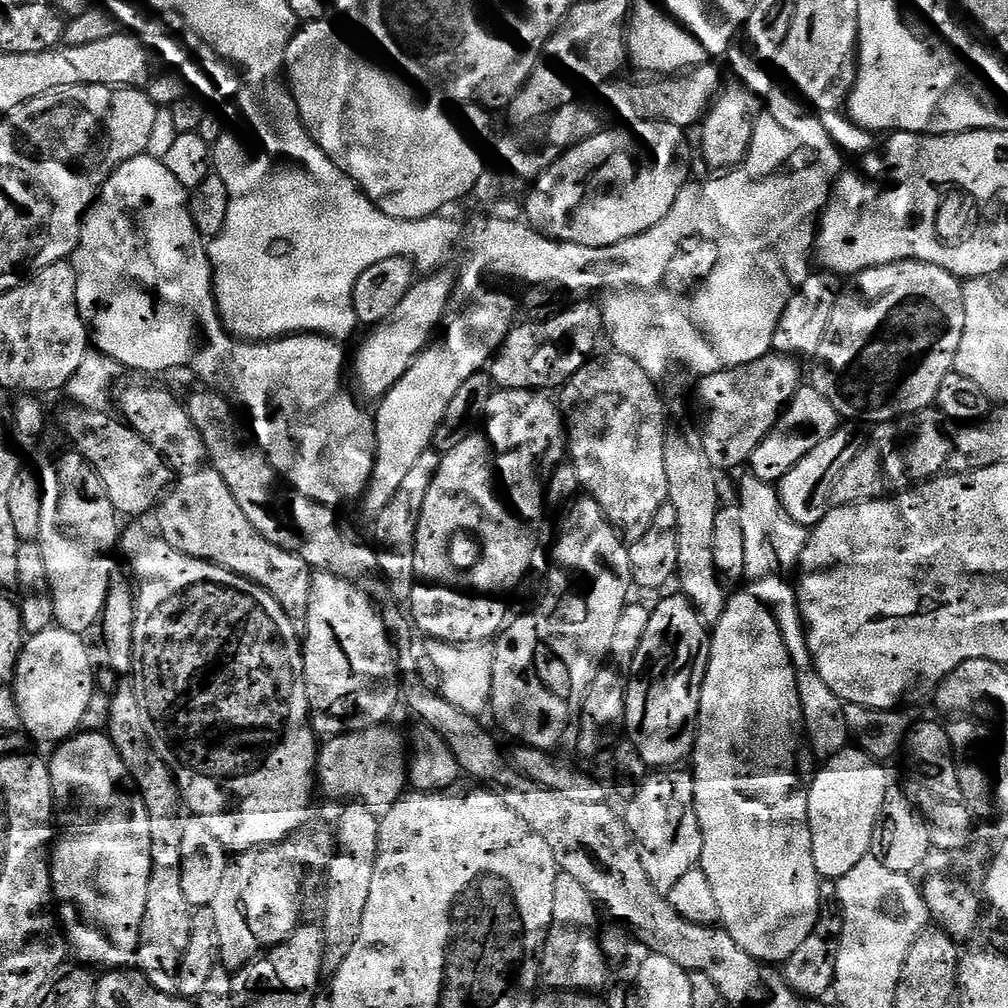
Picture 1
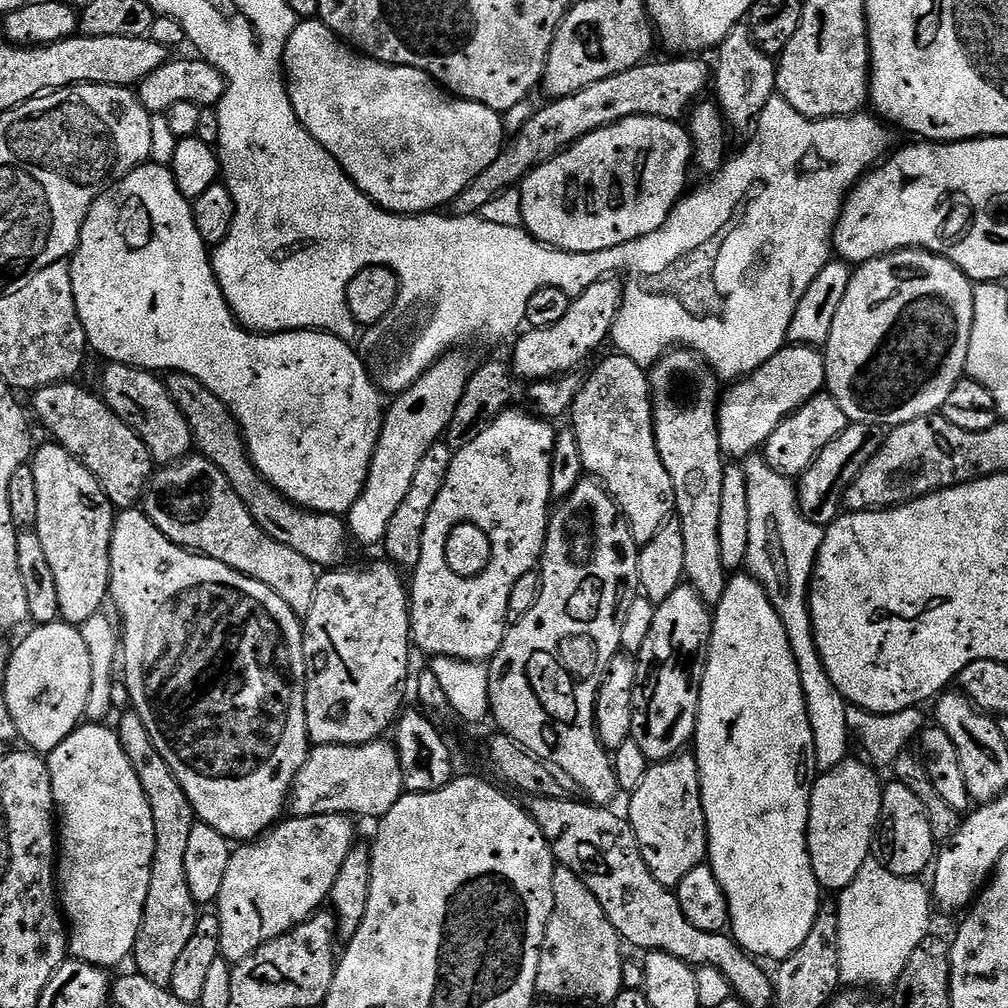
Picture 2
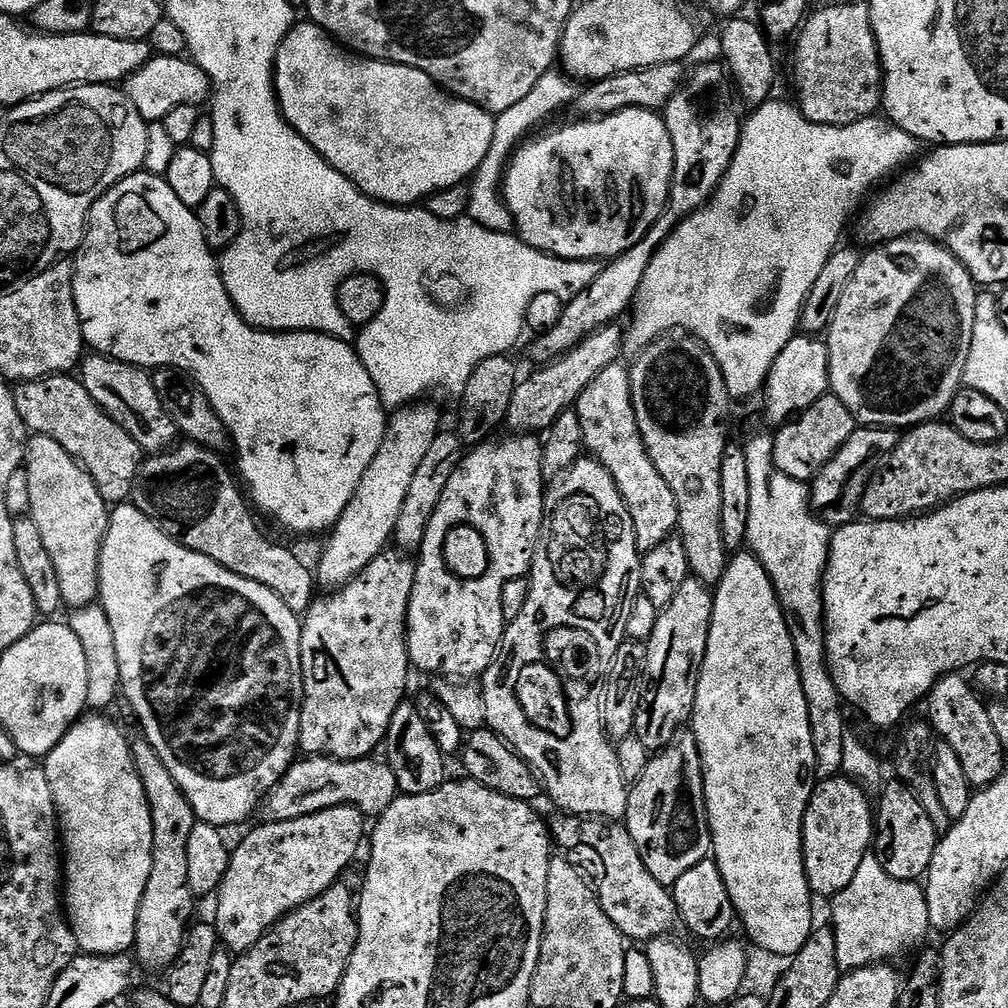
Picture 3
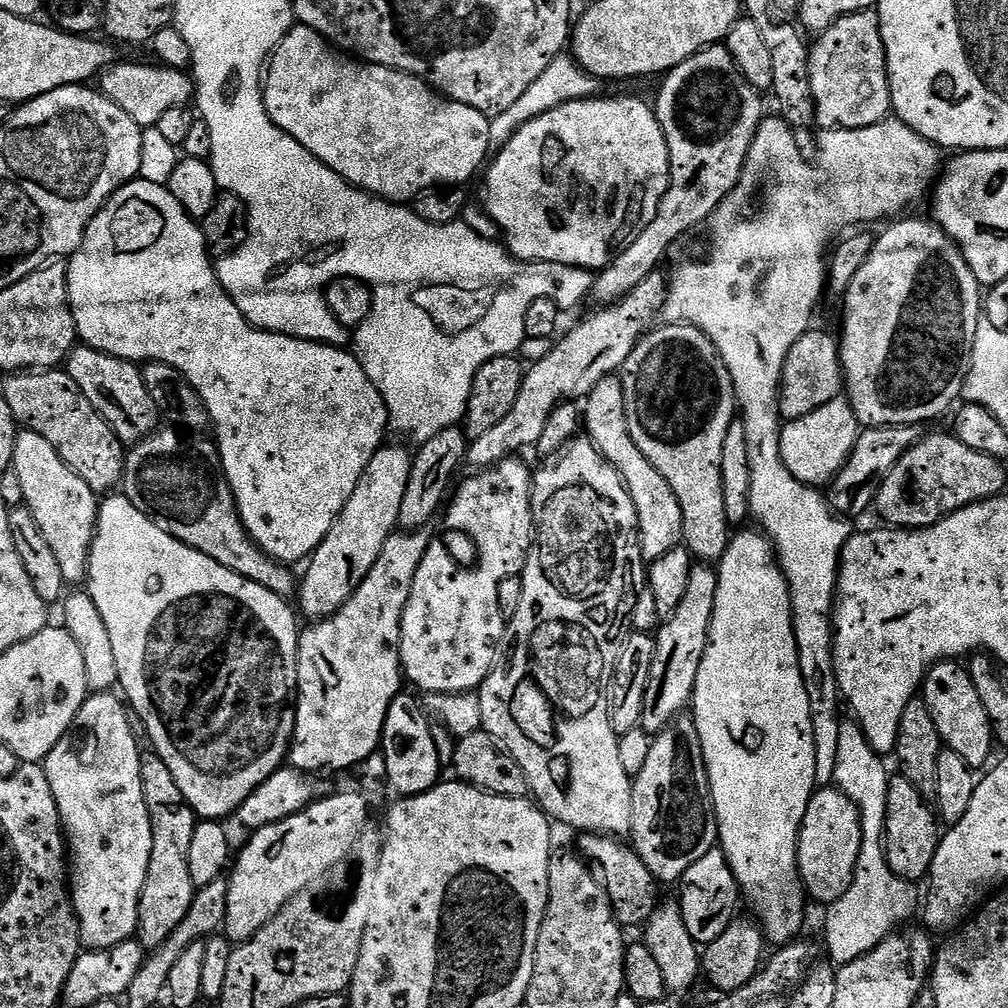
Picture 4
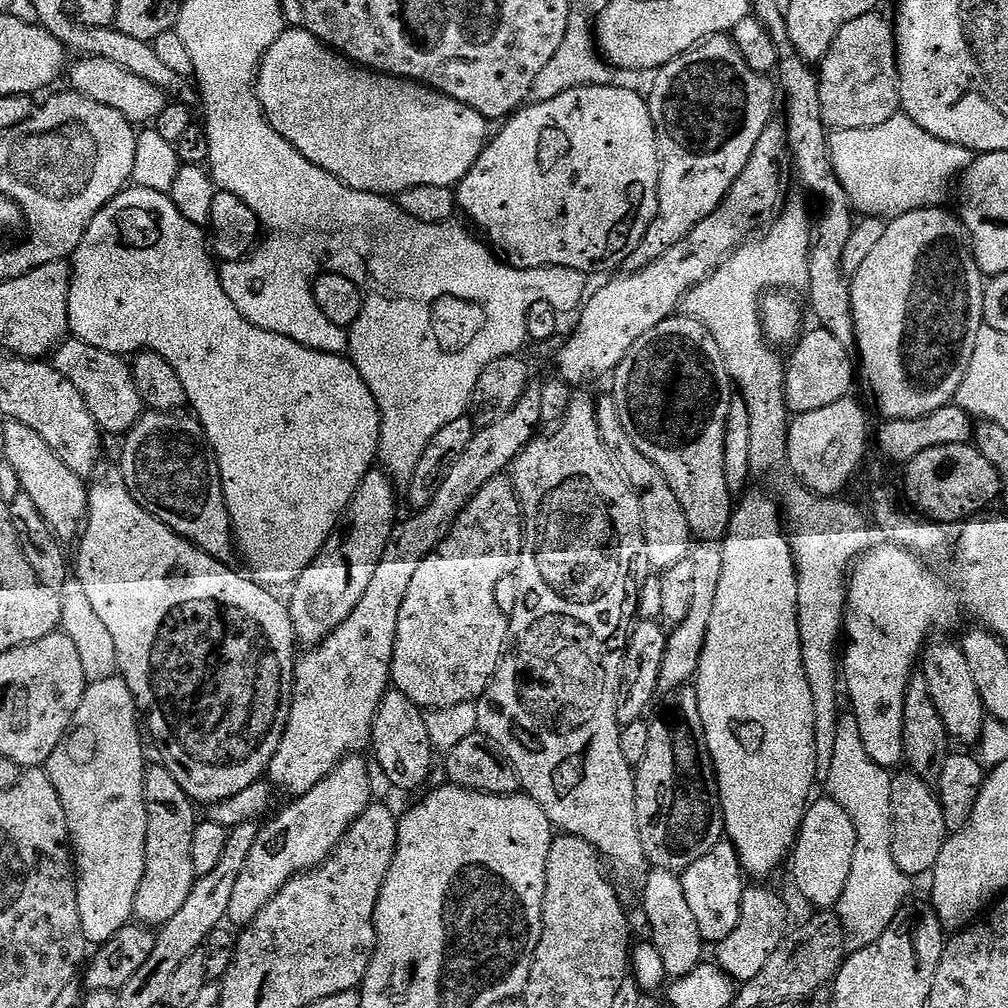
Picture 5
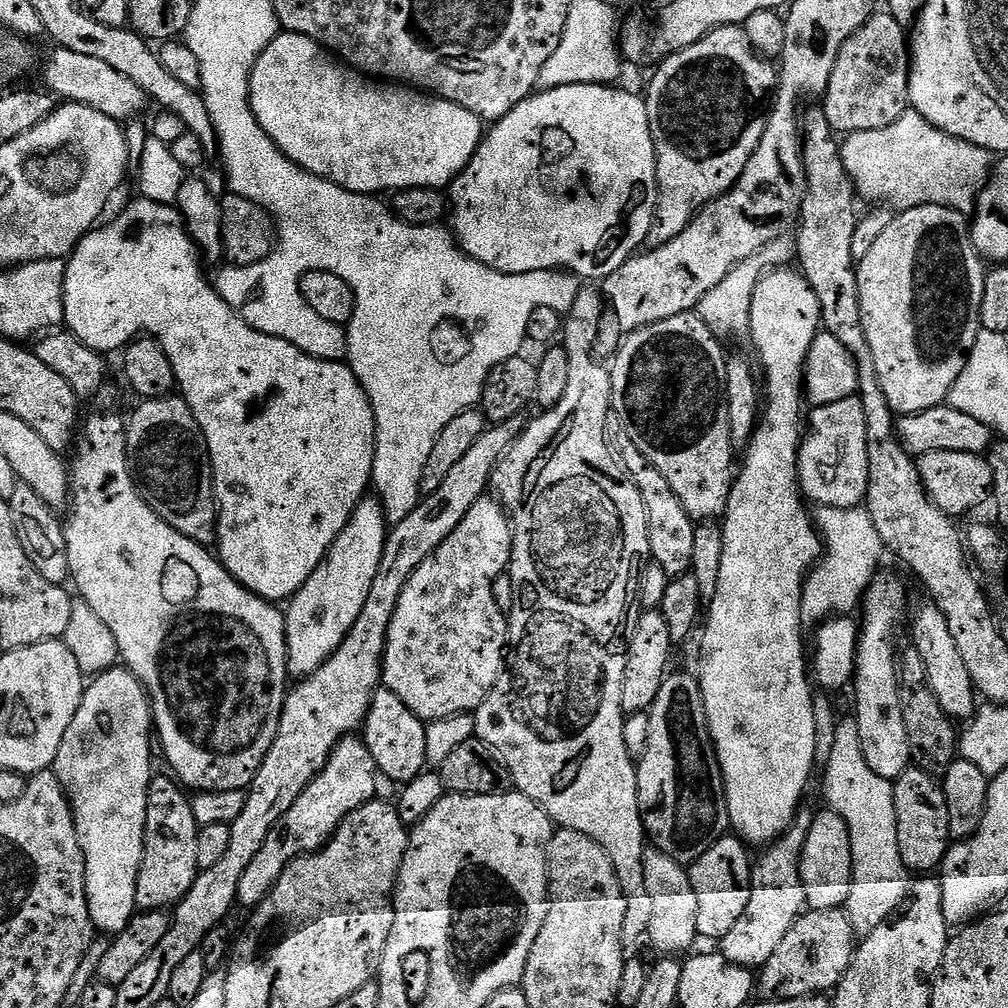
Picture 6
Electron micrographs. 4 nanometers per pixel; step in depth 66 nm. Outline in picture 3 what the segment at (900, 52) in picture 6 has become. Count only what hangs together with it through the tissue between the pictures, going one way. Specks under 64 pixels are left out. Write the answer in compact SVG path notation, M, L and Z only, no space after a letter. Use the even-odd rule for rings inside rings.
M841 2L838 6L830 6L829 8L817 7L805 19L798 35L795 37L794 43L796 43L796 96L800 99L798 111L811 124L825 124L826 126L853 124L856 120L865 120L867 116L875 116L881 111L882 101L884 99L884 69L880 67L880 51L878 50L878 42L876 41L874 26L872 25L872 9L867 3L848 4L848 2Z

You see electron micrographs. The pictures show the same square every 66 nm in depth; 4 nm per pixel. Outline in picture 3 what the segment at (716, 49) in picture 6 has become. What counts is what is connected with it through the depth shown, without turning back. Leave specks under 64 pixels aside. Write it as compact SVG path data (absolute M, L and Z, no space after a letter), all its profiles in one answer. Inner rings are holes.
M700 64L687 73L680 89L670 98L664 109L664 125L670 130L670 140L674 142L674 174L672 189L668 195L668 207L650 226L650 230L630 250L626 250L616 259L607 261L601 267L598 278L590 282L582 294L565 303L562 318L554 330L539 333L532 344L532 356L537 365L543 366L565 356L574 346L578 346L590 334L600 328L606 328L617 323L616 319L627 310L631 304L637 303L642 286L642 278L654 258L654 254L666 242L666 238L680 221L693 216L698 209L704 207L713 196L716 188L724 180L730 162L740 145L742 115L741 101L734 91L734 81L725 65Z

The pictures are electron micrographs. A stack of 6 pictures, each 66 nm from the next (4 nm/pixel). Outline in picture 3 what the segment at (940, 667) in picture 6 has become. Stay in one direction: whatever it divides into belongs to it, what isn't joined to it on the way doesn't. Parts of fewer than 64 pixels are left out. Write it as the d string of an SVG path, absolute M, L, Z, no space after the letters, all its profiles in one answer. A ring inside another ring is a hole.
M964 674L944 676L932 687L926 697L928 704L927 723L943 743L958 754L958 762L962 762L962 770L970 781L973 789L985 788L992 784L1006 770L1006 753L1002 750L1002 742L994 726L990 722L988 704L982 699L981 693L974 687L973 681Z

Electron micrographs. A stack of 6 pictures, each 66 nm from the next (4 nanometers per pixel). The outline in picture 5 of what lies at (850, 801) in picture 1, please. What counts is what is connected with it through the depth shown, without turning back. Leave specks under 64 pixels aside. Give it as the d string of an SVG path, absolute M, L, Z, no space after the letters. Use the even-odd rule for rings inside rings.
M830 798L824 800L813 799L809 803L807 812L804 813L804 821L800 823L800 834L796 838L795 845L790 853L790 865L792 864L792 880L796 888L816 908L835 909L836 903L842 898L842 890L846 890L846 882L850 882L850 866L854 862L854 846L856 835L854 824L850 814L838 802Z

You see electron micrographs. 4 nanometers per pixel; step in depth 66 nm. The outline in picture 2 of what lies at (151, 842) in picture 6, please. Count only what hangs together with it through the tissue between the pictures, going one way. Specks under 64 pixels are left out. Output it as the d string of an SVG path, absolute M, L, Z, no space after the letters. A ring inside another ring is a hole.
M128 710L118 723L118 731L122 750L126 750L126 758L130 758L130 766L134 766L134 774L138 774L138 782L142 782L142 790L150 802L150 814L154 814L154 858L150 890L146 894L144 917L134 949L135 971L150 978L150 982L167 986L170 978L174 978L174 965L182 949L194 935L198 919L198 905L186 882L186 849L190 830L194 830L198 817L178 778L174 778L170 766L166 766L166 758L158 754L158 746L154 746L154 738L150 738L150 730L146 730L146 722L142 722L140 715Z

